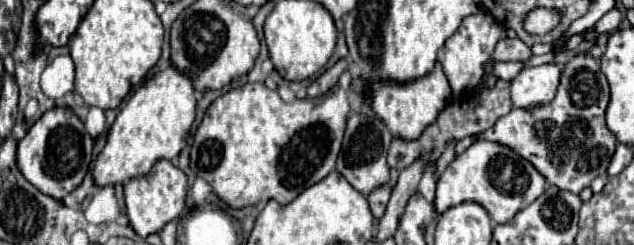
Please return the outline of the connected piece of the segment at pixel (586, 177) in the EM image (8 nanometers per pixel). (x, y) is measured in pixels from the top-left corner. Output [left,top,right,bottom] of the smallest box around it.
[477,55,617,193]

